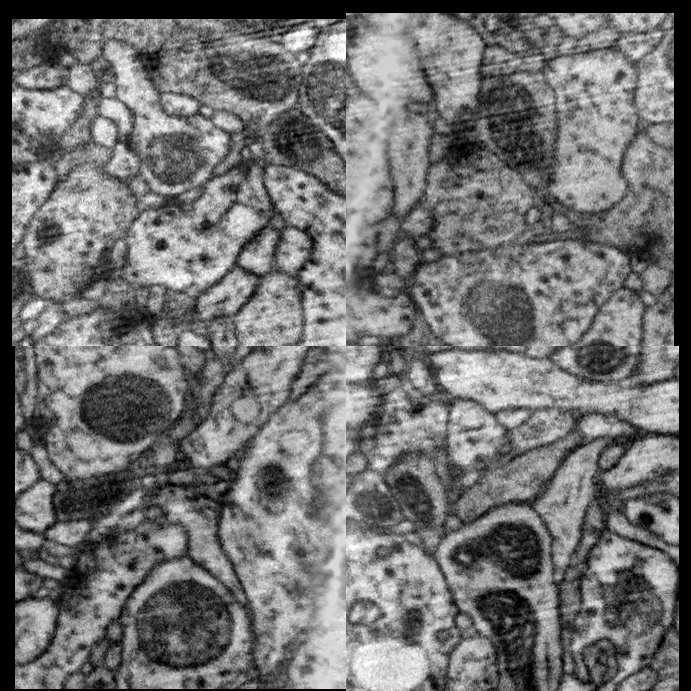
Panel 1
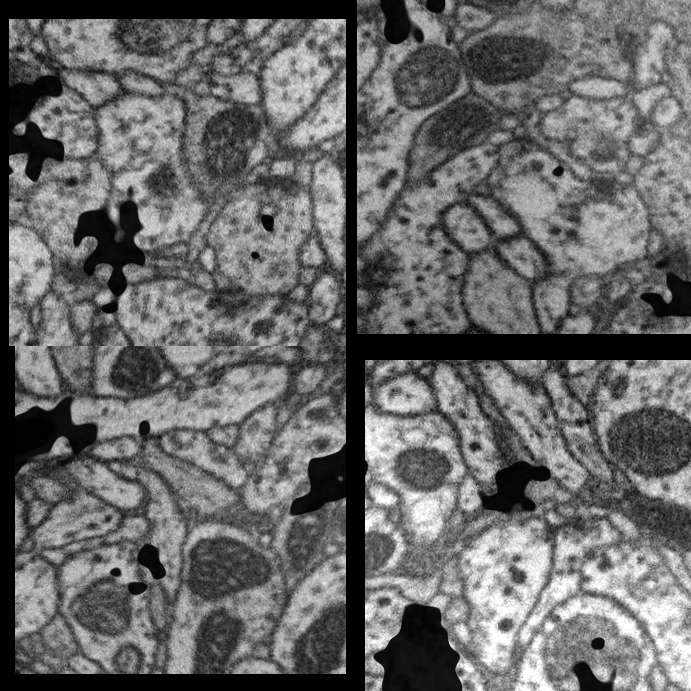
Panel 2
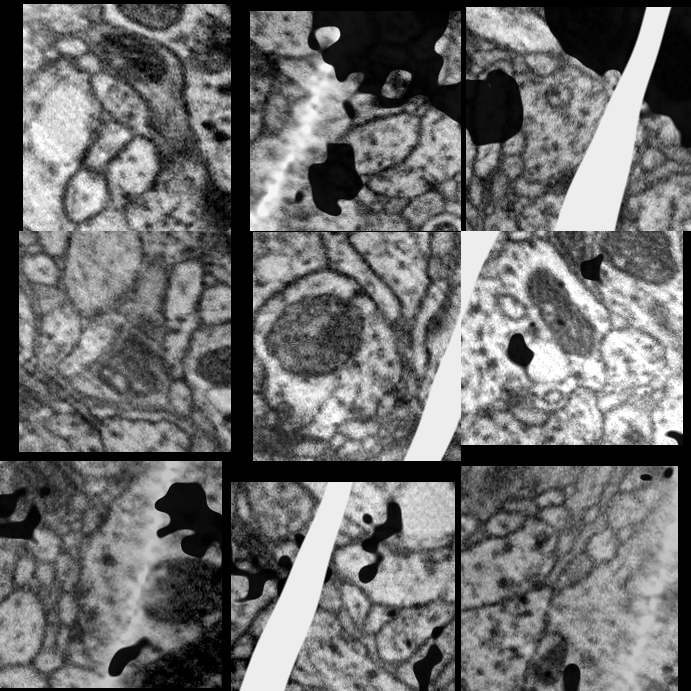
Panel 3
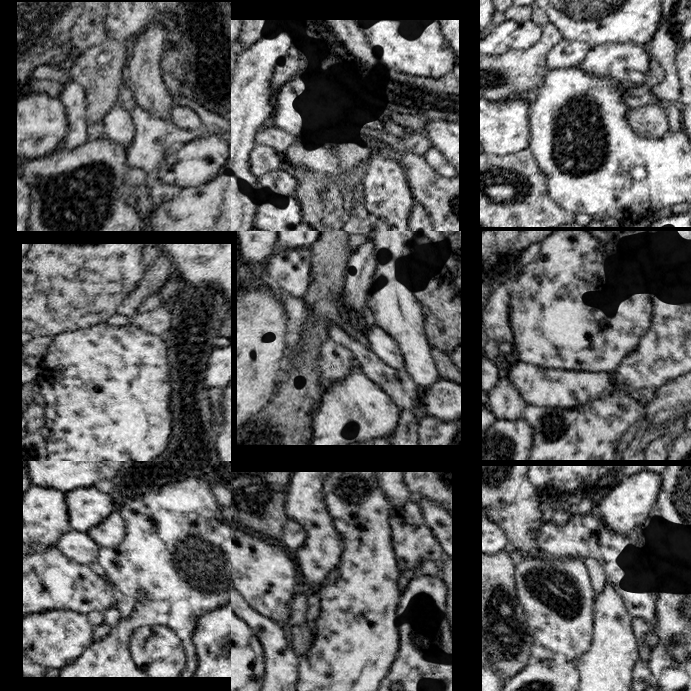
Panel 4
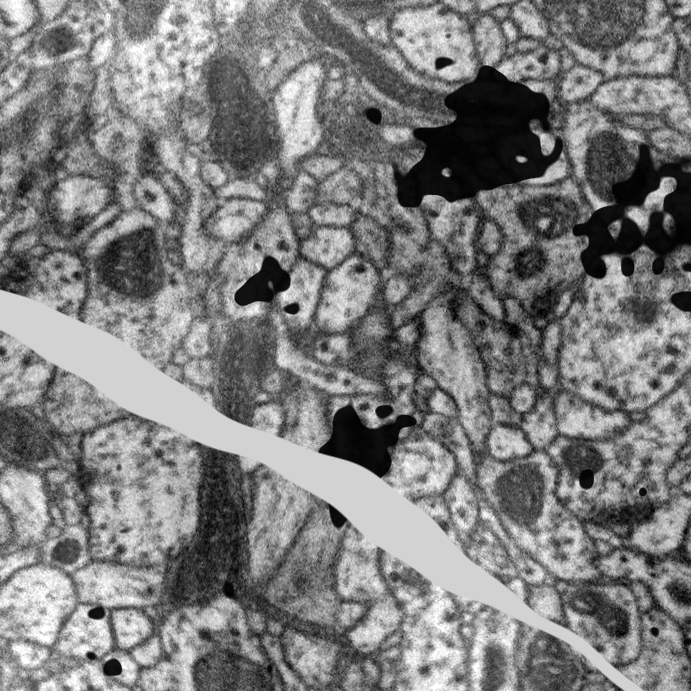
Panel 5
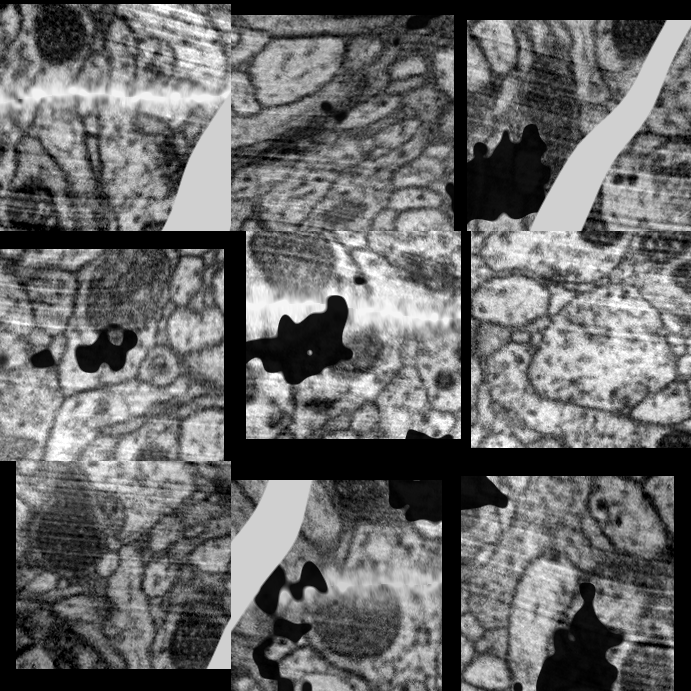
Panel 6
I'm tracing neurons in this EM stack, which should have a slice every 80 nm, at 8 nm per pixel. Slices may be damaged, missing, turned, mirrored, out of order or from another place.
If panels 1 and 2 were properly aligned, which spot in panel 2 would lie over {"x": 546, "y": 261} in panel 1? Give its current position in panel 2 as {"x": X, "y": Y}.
{"x": 188, "y": 298}

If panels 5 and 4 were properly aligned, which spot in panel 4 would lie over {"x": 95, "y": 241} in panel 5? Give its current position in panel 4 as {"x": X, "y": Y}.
{"x": 52, "y": 171}

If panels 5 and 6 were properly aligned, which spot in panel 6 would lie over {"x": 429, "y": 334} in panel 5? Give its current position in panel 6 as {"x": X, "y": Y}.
{"x": 557, "y": 574}

